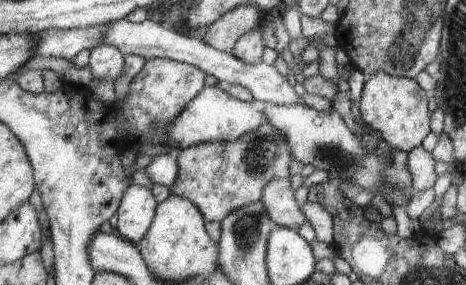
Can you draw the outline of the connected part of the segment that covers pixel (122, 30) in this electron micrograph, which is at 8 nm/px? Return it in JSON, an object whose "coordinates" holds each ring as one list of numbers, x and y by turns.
{"coordinates":[[120,19,110,22,108,31,104,31,104,37,100,43,108,43,122,54,132,54,150,58,167,58,178,62,185,62,188,65,198,66,198,69,212,75,216,80,224,81,228,85,240,85,250,93,256,101,272,103,272,105,306,105,302,95,296,93,294,82,289,77,284,77,272,65,261,63,244,63,236,59,232,53,218,51,210,45,206,45,198,38,188,37,174,31,168,25,145,20,143,23,130,23,128,19]]}

